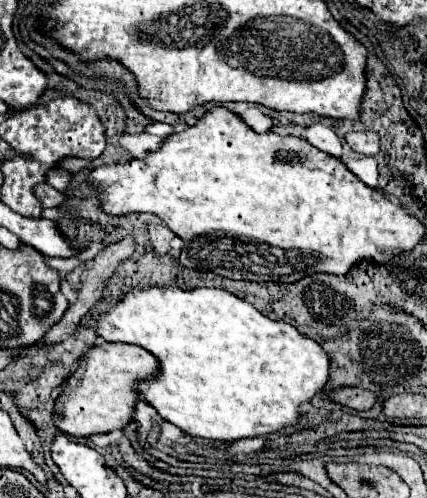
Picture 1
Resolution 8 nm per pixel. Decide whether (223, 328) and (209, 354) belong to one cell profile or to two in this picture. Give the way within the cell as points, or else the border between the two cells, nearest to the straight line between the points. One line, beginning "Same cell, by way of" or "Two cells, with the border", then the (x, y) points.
Same cell, by way of (213, 339)

